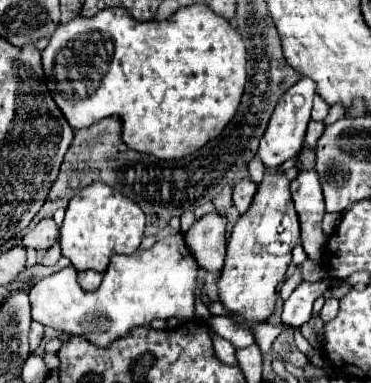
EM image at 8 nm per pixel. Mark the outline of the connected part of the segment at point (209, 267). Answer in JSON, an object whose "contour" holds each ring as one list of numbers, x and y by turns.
{"contour":[[218,211,206,213,196,219,184,241,190,253,196,257,198,265,210,273,220,273,226,255,226,217]]}

